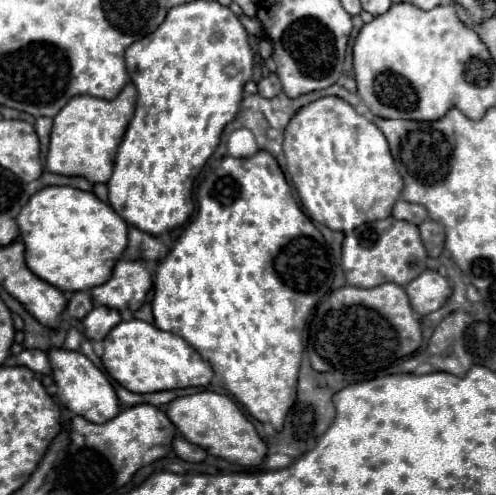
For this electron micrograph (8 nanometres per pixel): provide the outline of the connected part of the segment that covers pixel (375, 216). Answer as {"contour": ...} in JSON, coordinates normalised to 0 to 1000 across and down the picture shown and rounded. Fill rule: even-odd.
{"contour":[[[651,194],[635,206],[607,214],[595,226],[575,259],[571,307],[579,319],[587,368],[599,380],[603,404],[619,436],[643,453],[655,453],[667,465],[708,469],[736,448],[784,440],[792,412],[808,400],[813,364],[796,339],[796,323],[784,307],[784,291],[772,267],[748,242],[728,234],[704,206],[679,194]]]}

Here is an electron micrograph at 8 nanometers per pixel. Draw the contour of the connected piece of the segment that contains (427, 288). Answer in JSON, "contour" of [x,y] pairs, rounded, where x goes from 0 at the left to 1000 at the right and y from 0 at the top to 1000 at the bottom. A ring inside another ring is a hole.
{"contour":[[[857,545],[849,558],[841,558],[833,570],[817,578],[817,590],[825,598],[833,626],[845,638],[857,638],[885,626],[913,586],[905,566],[893,562],[885,549]]]}

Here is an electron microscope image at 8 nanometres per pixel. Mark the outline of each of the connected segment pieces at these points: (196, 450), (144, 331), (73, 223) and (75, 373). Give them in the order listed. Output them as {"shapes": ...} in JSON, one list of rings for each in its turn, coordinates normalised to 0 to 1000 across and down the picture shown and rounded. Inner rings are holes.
{"shapes":[[[[357,881],[357,885],[349,889],[349,909],[353,909],[353,917],[357,917],[365,929],[373,929],[373,933],[409,933],[409,929],[417,925],[417,913],[413,913],[409,905],[377,893],[369,881]]],[[[264,642],[240,651],[220,679],[208,687],[208,735],[228,768],[264,792],[321,792],[349,784],[413,780],[429,764],[429,743],[409,731],[401,711],[385,703],[365,679],[321,667],[308,655]],[[413,735],[417,735],[417,772],[413,772]]],[[[91,376],[71,388],[50,420],[42,420],[34,457],[54,501],[50,521],[63,549],[127,590],[183,586],[196,574],[220,566],[220,549],[228,549],[228,533],[248,521],[256,493],[256,448],[236,428],[228,428],[216,408],[204,408],[188,388],[167,388],[143,376]]],[[[107,703],[95,715],[107,743],[107,764],[115,772],[115,808],[131,824],[139,824],[147,836],[159,836],[192,857],[224,848],[228,840],[244,832],[244,820],[224,772],[175,719],[167,719],[163,711],[143,711],[127,703]]]]}

